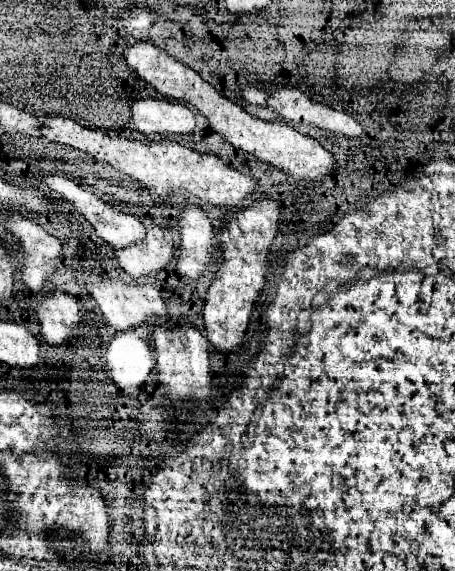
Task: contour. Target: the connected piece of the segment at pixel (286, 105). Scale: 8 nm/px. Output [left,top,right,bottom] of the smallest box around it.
[261,88,363,136]

